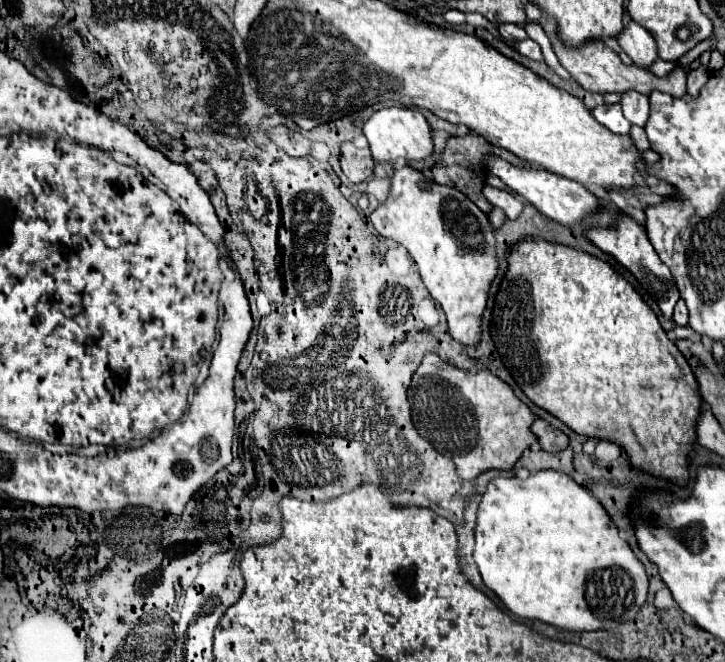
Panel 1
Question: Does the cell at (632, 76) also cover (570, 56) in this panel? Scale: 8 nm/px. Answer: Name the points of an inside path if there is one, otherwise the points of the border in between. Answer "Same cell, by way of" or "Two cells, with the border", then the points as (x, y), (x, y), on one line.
Same cell, by way of (610, 64)

